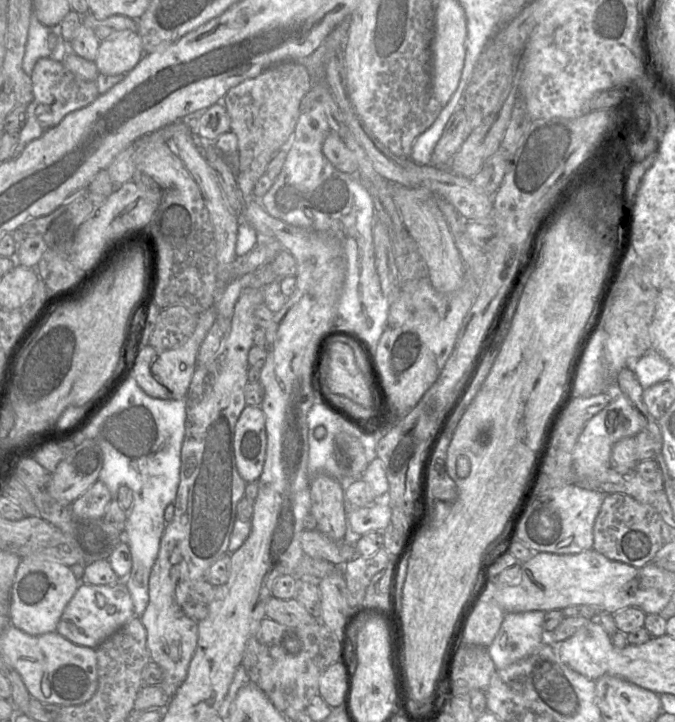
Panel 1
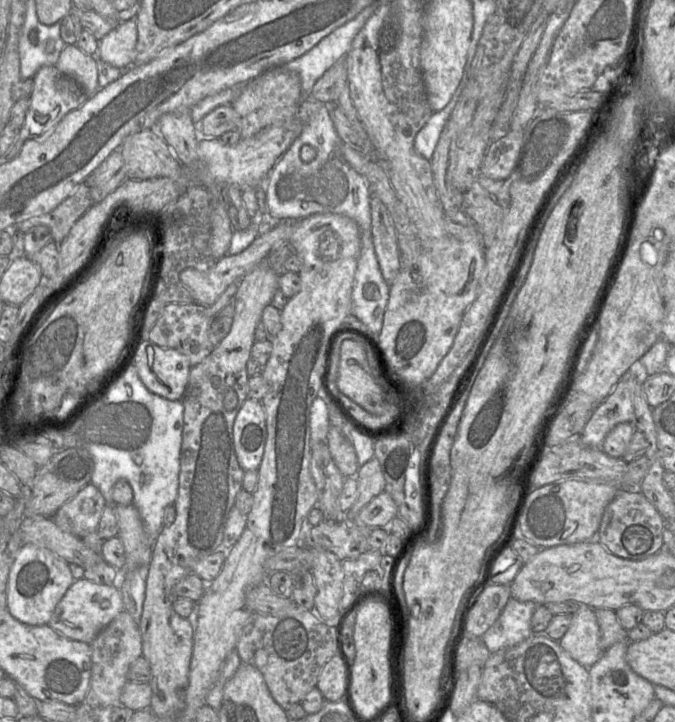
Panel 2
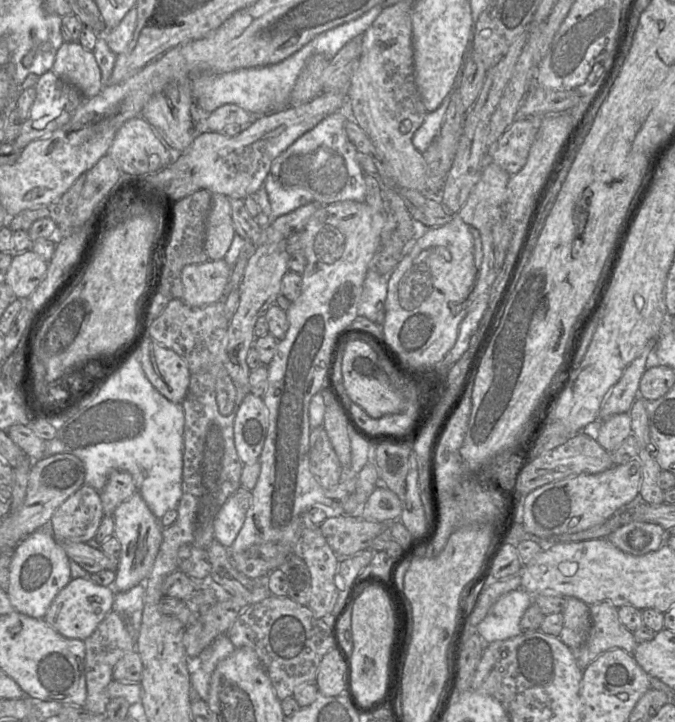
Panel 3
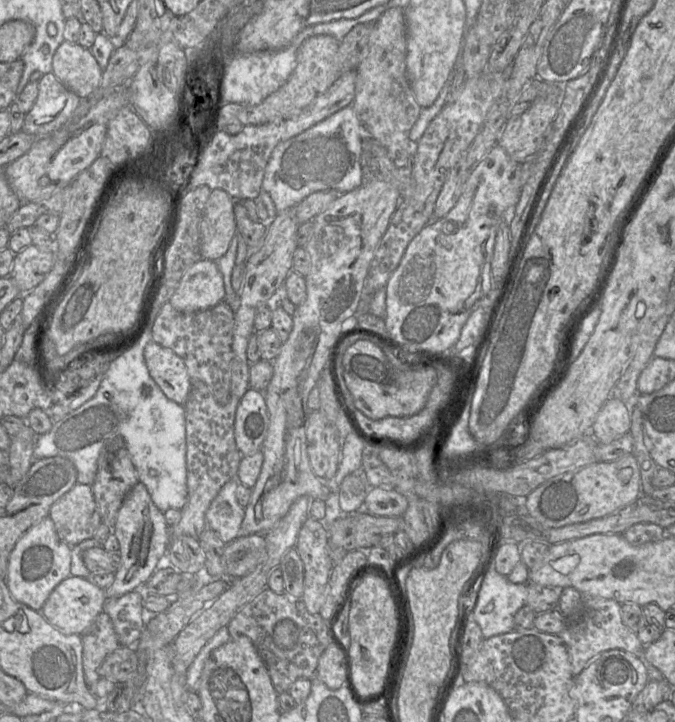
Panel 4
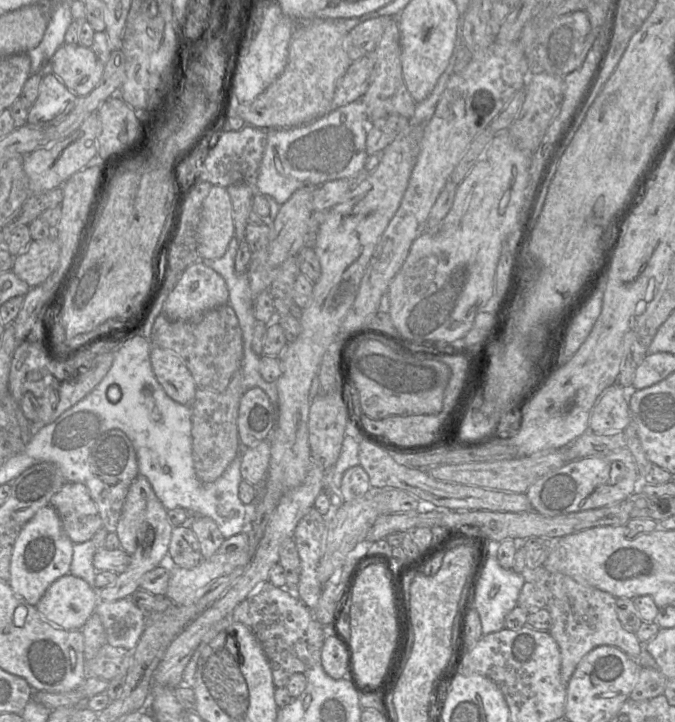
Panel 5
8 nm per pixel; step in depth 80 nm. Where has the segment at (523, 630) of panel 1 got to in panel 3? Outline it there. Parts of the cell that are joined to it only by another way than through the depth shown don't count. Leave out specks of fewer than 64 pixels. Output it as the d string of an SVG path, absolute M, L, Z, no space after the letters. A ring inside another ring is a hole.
M522 588L501 596L476 626L483 641L489 644L520 635L521 618L532 603L533 596Z

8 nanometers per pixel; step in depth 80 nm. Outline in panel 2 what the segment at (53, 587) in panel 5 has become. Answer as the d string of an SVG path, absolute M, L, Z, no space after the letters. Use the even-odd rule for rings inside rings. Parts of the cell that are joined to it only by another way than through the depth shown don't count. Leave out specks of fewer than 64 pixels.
M81 578L74 580L68 588L56 605L48 624L68 639L90 644L121 611L125 610L120 589Z

